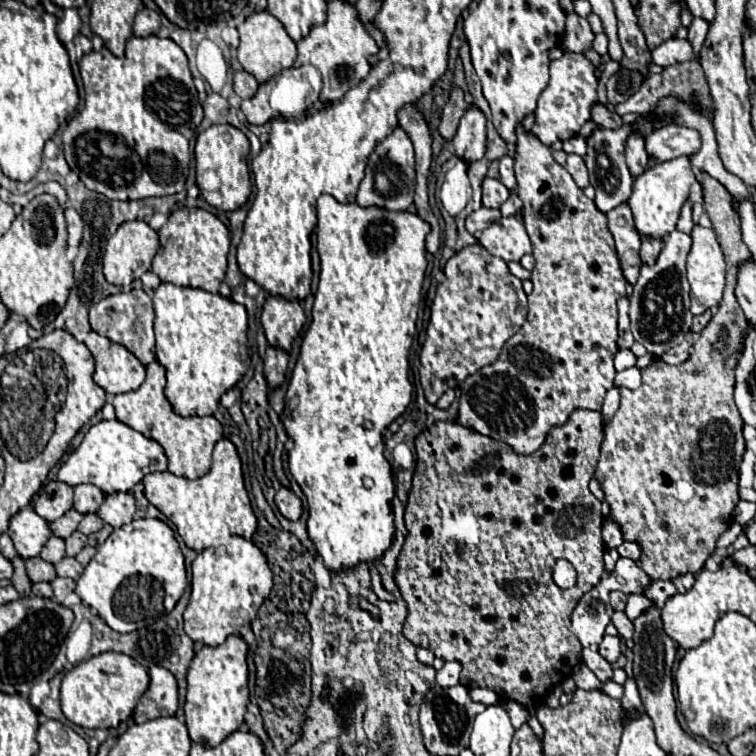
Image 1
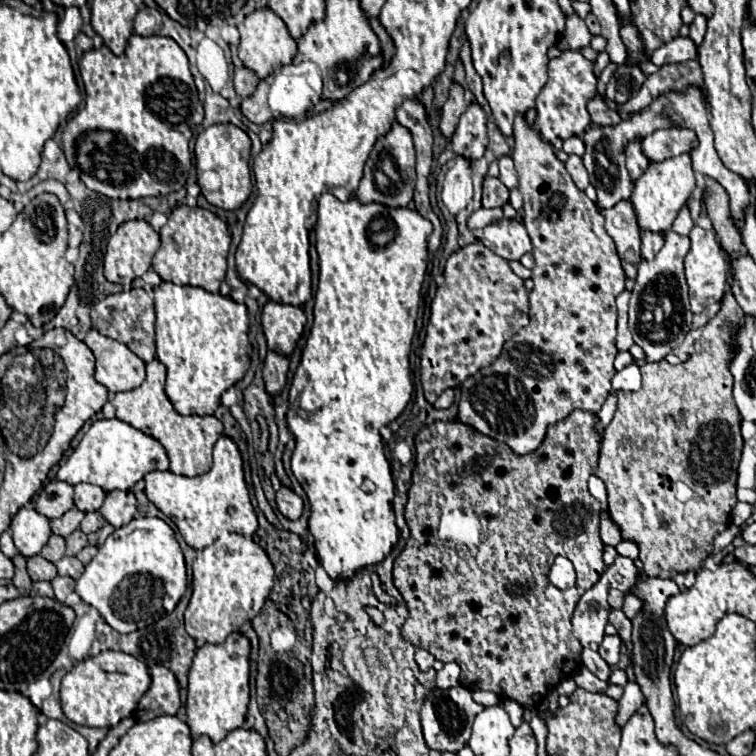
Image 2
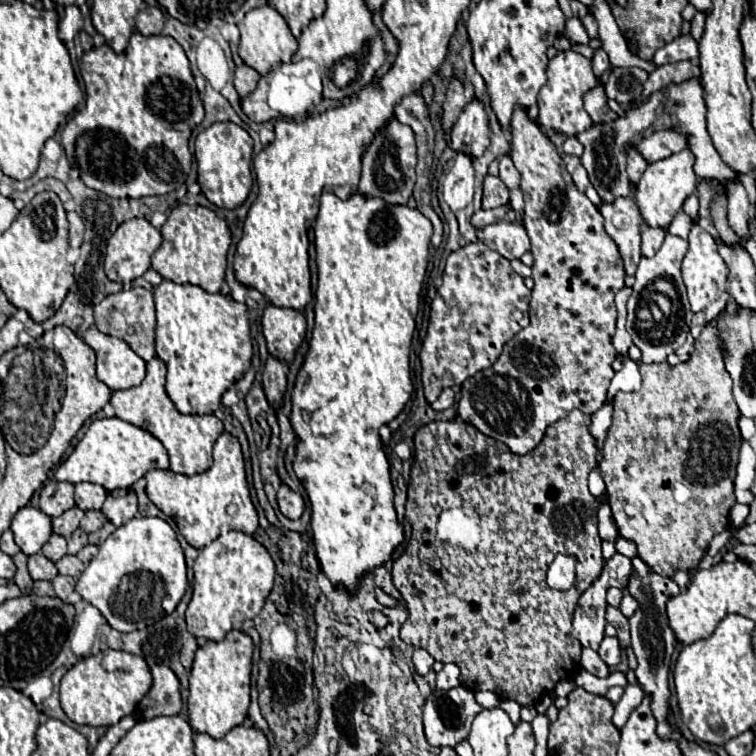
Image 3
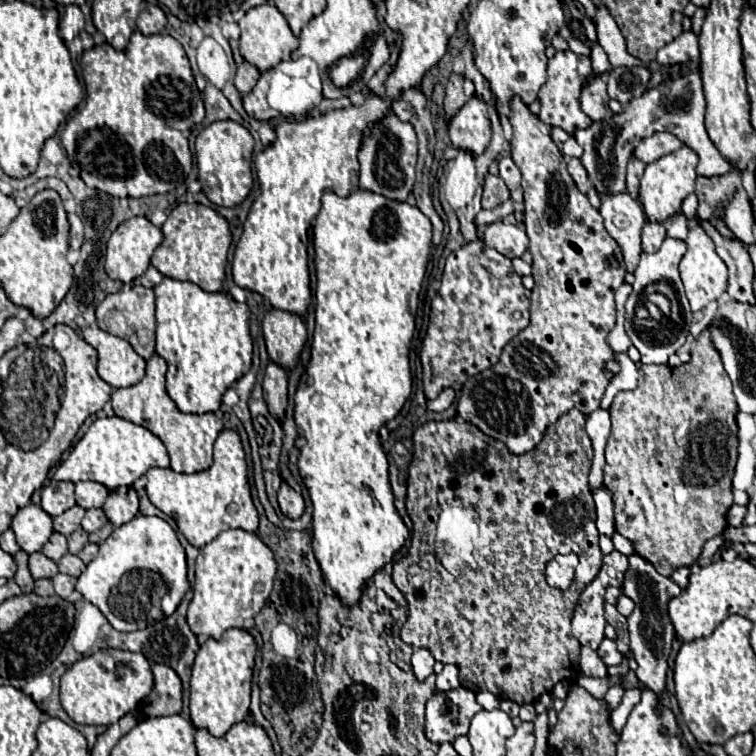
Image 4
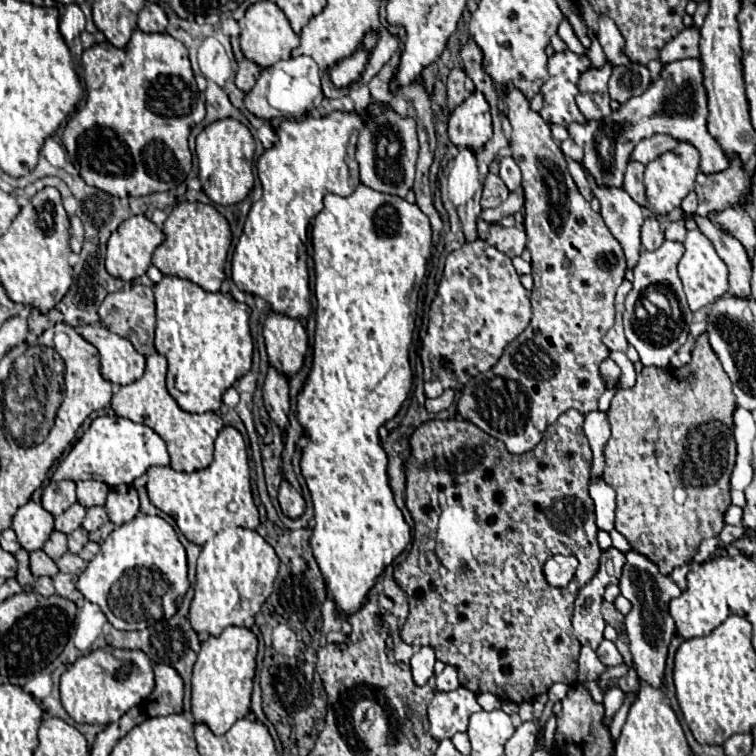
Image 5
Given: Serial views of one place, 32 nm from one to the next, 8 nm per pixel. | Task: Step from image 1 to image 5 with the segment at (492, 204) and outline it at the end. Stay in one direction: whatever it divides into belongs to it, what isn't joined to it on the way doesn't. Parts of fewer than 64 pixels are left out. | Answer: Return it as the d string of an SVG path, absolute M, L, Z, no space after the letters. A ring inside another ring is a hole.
M488 173L484 182L484 196L482 196L480 204L483 208L495 208L499 206L506 198L508 198L510 192L504 184L500 176Z

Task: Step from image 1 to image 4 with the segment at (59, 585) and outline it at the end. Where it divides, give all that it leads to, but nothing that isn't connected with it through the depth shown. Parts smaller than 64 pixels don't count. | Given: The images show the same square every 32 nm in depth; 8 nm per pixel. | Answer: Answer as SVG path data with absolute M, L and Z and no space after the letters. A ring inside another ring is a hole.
M56 574L52 578L52 584L54 584L54 590L60 598L68 598L68 594L74 590L74 584L76 584L76 578L74 576L66 576L66 574Z

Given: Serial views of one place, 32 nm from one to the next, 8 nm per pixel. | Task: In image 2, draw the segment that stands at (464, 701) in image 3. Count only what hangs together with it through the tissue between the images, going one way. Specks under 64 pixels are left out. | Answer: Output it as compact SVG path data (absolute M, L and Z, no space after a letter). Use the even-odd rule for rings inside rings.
M456 686L456 688L448 688L448 690L442 690L442 688L430 690L430 694L426 694L426 700L420 710L422 732L424 732L428 748L436 750L436 752L450 750L452 754L456 754L462 746L468 744L474 716L480 714L482 710L484 710L484 706L474 702L472 692L464 686Z

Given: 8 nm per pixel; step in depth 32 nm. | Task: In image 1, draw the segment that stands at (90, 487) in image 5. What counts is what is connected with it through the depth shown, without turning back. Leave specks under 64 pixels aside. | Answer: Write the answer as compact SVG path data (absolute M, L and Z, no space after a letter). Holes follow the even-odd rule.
M80 484L74 488L74 510L78 510L80 514L90 514L96 512L98 506L102 504L104 494L92 486L92 484Z

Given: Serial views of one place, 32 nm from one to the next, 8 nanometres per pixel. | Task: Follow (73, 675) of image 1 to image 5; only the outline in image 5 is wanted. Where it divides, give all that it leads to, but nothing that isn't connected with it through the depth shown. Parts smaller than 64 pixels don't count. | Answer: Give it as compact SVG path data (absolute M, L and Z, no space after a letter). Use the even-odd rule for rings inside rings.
M100 648L80 656L60 678L60 700L74 722L110 724L138 706L154 690L154 672L150 660L140 650Z

